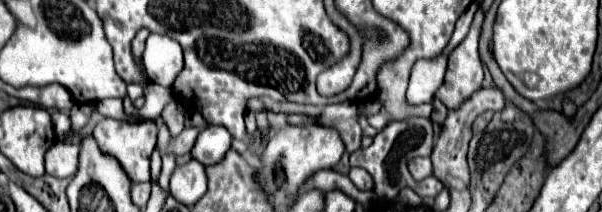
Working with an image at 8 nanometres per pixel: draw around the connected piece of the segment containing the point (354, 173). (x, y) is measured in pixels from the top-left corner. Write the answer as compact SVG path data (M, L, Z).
M350 168L348 176L356 184L356 188L360 188L360 190L372 190L372 176L368 172L364 172L362 168Z

